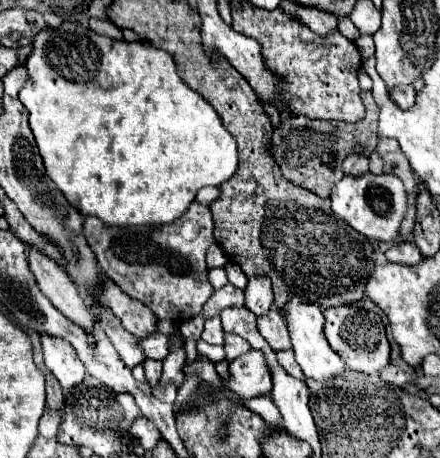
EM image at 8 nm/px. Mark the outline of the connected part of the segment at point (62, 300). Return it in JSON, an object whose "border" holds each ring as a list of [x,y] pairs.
{"border":[[[28,248],[30,252],[30,270],[36,276],[36,282],[42,290],[42,294],[54,304],[54,308],[64,314],[70,322],[80,326],[86,332],[88,346],[96,346],[96,332],[94,332],[94,320],[90,310],[84,306],[82,296],[78,294],[78,288],[74,282],[68,278],[68,274],[58,268],[56,262],[44,258],[34,248]]]}

